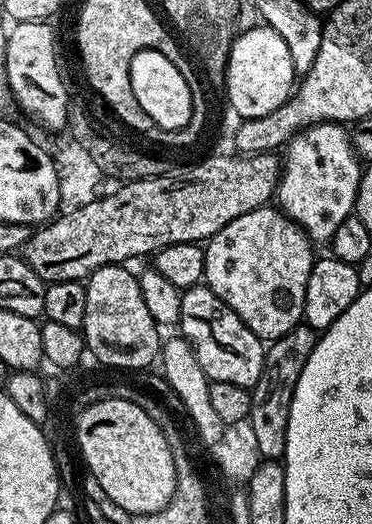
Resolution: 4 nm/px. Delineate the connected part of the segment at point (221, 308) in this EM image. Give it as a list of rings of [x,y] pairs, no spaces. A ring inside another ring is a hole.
[[[203,283],[185,290],[180,303],[180,319],[178,320],[181,336],[196,351],[196,359],[200,359],[200,367],[204,367],[211,381],[220,383],[236,383],[240,387],[250,389],[260,379],[260,371],[264,367],[266,345],[261,337],[257,337],[210,289]]]

